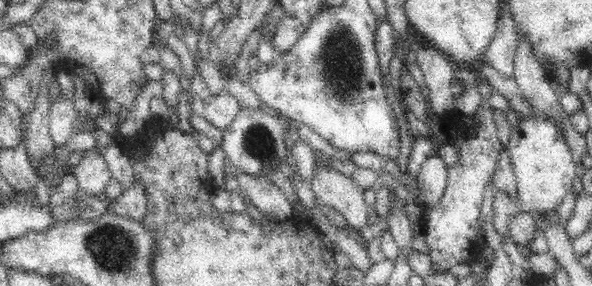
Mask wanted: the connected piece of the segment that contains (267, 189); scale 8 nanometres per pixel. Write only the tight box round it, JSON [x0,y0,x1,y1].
[235,171,292,221]

